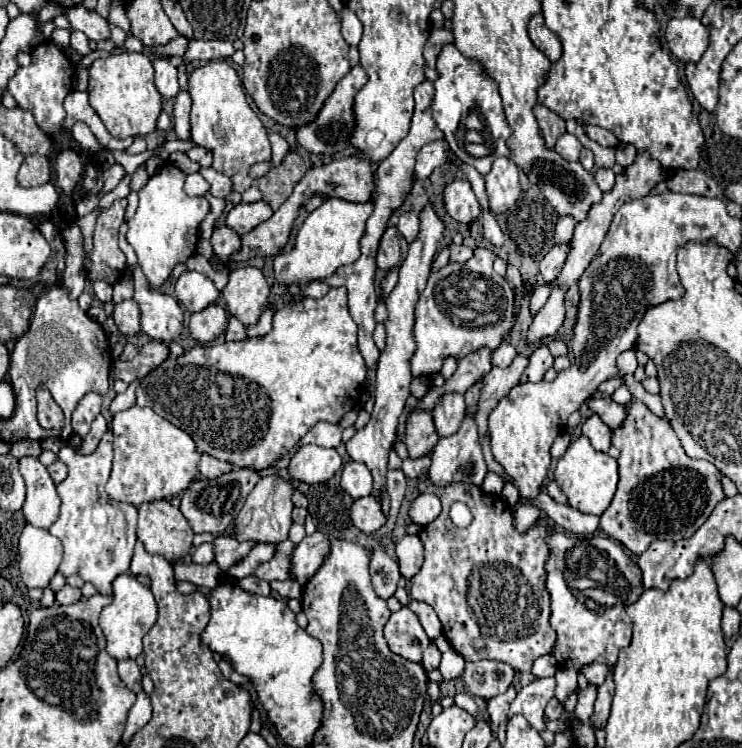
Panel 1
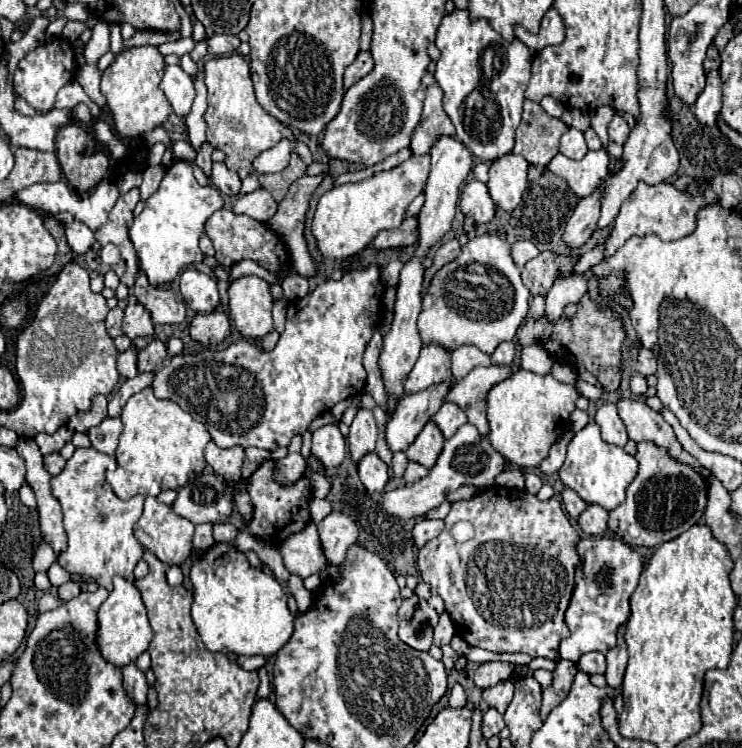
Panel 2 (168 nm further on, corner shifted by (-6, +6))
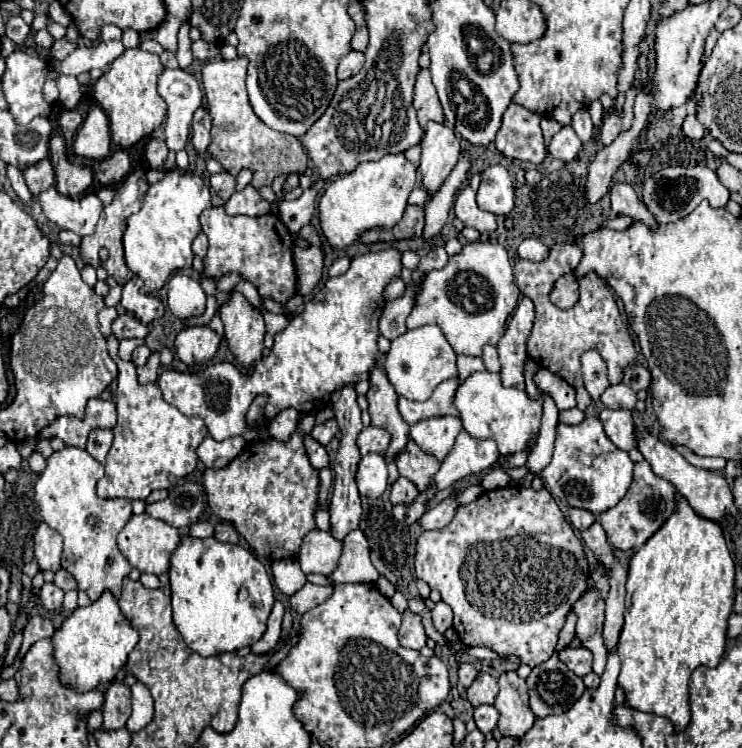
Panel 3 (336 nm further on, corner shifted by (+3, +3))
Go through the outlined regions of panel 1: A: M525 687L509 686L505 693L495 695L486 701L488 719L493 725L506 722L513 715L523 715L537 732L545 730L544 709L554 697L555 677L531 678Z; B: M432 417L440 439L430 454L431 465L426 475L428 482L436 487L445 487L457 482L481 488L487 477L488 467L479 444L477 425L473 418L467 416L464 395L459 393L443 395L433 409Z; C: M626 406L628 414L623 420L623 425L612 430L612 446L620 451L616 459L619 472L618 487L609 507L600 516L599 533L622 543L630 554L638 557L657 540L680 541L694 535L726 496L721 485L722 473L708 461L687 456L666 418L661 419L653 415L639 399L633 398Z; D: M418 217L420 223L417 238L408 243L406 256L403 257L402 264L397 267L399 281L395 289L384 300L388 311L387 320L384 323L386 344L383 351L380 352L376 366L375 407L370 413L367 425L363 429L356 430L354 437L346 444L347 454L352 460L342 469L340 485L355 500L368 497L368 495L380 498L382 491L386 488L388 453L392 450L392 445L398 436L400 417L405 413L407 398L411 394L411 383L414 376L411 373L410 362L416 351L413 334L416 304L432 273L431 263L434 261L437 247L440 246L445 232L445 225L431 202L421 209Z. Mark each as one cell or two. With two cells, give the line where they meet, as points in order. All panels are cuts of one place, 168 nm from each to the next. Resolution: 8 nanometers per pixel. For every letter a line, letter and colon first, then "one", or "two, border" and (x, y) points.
A: two, border (518, 687), (515, 696), (510, 702), (507, 713), (508, 717)
B: two, border (466, 415), (452, 434), (440, 438)
C: one
D: two, border (351, 460), (361, 461), (370, 472), (373, 479), (372, 494)

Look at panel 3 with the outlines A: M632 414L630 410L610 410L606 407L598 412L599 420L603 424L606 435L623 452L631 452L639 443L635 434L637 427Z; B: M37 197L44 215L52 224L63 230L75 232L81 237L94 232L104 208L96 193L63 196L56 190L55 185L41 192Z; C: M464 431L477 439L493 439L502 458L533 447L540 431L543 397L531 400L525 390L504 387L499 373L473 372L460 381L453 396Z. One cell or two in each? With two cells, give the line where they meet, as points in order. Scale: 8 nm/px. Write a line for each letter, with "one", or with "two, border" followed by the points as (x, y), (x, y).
A: one
B: one
C: one

